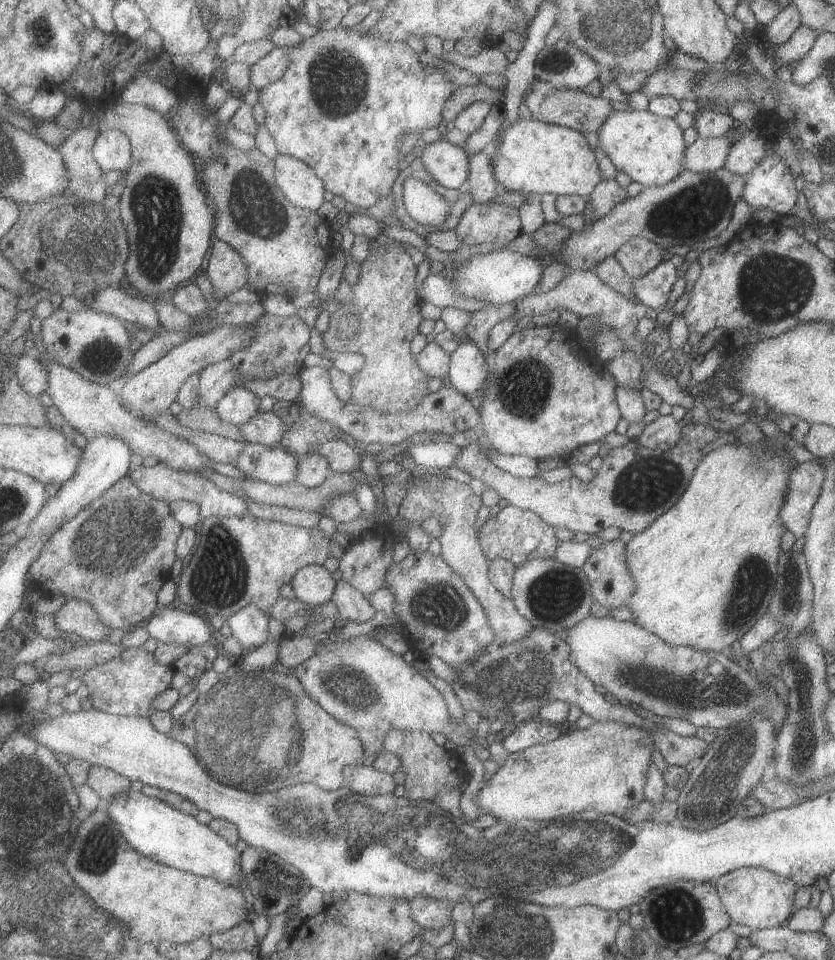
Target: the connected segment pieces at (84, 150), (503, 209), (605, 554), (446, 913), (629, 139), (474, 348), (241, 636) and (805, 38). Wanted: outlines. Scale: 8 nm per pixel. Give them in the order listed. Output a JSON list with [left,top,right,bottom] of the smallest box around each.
[[59,128,111,203],[456,203,524,248],[583,540,637,611],[411,896,455,929],[598,109,687,187],[451,340,492,397],[228,604,270,654],[773,25,819,66]]

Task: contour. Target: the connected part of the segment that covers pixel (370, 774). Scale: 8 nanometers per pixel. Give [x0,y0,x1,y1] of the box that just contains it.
[345,765,398,795]

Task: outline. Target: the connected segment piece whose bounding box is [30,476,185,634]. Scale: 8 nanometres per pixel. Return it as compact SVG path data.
M128 476L57 531L31 565L30 573L42 590L53 593L52 598L65 595L90 601L106 627L124 634L154 619L162 608L159 595L174 580L174 564L178 564L179 541L184 532L172 504L147 494Z

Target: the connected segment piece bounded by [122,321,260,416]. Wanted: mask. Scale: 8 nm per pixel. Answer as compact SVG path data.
M259 322L240 327L224 324L216 328L212 334L192 338L158 363L132 376L128 384L123 387L122 403L132 412L138 411L142 416L157 415L168 411L174 402L179 401L183 387L194 374L201 372L211 364L216 365L221 361L233 359L236 352L245 349L245 344L256 336L255 330Z

